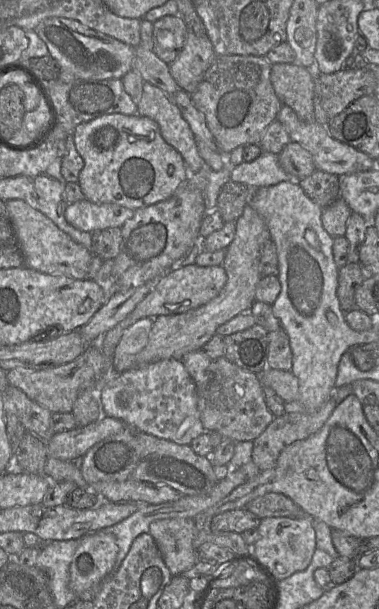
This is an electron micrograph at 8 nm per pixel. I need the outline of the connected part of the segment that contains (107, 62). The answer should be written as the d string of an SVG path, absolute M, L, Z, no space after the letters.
M51 17L40 22L34 30L46 44L49 55L58 62L61 70L74 74L76 79L121 79L132 70L134 47L92 30L77 20Z

